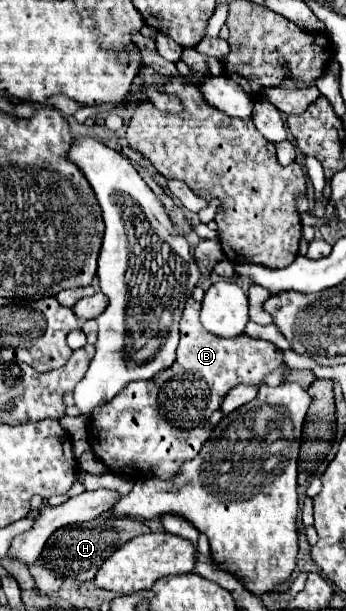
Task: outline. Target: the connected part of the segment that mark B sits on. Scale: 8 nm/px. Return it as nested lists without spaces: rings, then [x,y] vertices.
[[[188,298],[180,320],[180,346],[176,362],[152,380],[128,384],[112,402],[94,410],[88,428],[88,442],[110,472],[124,478],[176,478],[180,466],[192,460],[212,434],[210,416],[220,408],[224,396],[238,384],[262,386],[264,378],[286,368],[284,382],[296,382],[308,390],[316,376],[312,370],[288,370],[282,350],[272,342],[246,334],[240,338],[218,338],[204,330],[198,318],[198,302]]]

